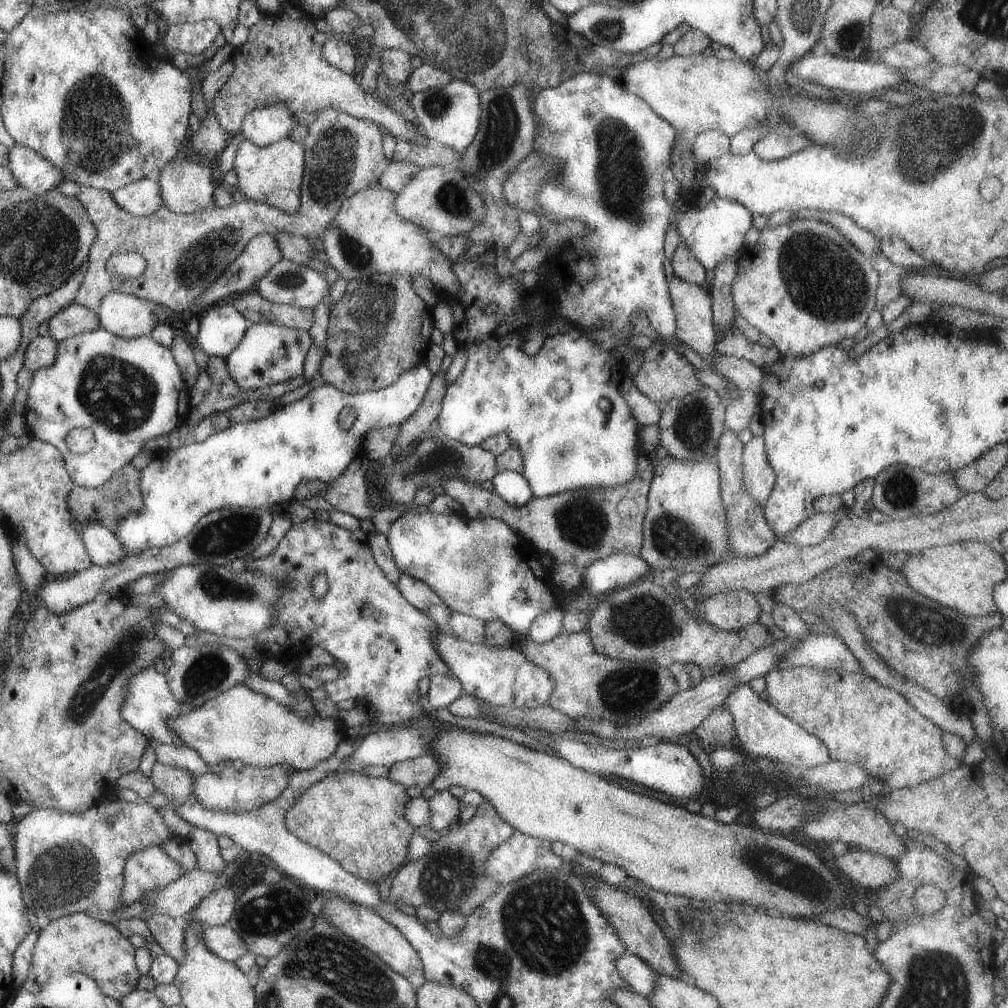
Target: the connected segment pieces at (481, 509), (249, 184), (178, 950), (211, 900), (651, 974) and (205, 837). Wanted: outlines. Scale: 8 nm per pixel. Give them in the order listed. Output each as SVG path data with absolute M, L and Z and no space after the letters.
M641 453L638 456L638 472L632 480L622 482L610 488L574 488L574 490L564 490L552 496L538 498L533 496L524 506L512 506L506 504L498 494L489 493L480 485L462 478L450 478L442 480L440 486L444 487L446 495L456 500L462 506L462 512L470 518L498 518L506 522L516 534L518 534L531 548L537 552L545 552L551 556L554 563L574 564L580 570L586 569L598 560L608 556L623 553L634 557L639 557L642 550L642 522L644 522L647 510L647 495L653 478L653 459L649 459L647 454Z
M289 137L264 147L256 146L247 139L240 142L233 167L238 177L237 190L244 194L245 199L274 206L288 214L298 212L306 162L304 147L305 144Z
M156 914L145 922L154 941L162 947L165 954L180 962L184 958L182 954L186 954L183 952L183 924L181 921L174 920L170 916Z
M229 884L206 896L188 915L204 927L226 925L236 906L236 886Z
M626 951L618 958L616 970L640 996L647 999L654 992L658 974L642 958Z
M193 827L185 839L188 840L196 854L197 869L222 876L222 870L226 868L226 863L220 854L221 849L216 834L202 830L202 828Z

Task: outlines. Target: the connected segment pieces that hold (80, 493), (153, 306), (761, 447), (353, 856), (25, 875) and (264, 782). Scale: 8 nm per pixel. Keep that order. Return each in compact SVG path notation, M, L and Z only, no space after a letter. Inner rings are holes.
M131 463L126 464L117 472L114 472L110 479L97 488L83 488L75 485L68 496L66 496L66 504L68 504L68 512L76 521L76 524L84 524L88 520L104 524L105 528L110 528L112 532L118 526L118 520L122 516L126 516L130 510L136 512L142 508L142 494L139 488L138 471Z
M111 291L95 311L99 328L123 338L149 336L159 321L168 322L164 308L153 301Z
M763 435L753 436L743 446L742 469L746 492L750 494L750 498L754 498L754 502L764 507L776 482L766 454Z
M359 771L330 773L318 776L315 784L299 796L284 814L284 824L298 840L335 859L347 872L378 884L388 875L393 875L409 859L410 840L416 834L416 828L405 818L406 806L410 800L407 789L388 778L374 778Z
M117 798L103 801L80 814L60 812L52 808L36 808L18 819L13 826L16 864L14 875L20 884L22 899L28 912L49 920L68 914L85 913L96 920L113 924L114 912L124 906L118 898L124 886L122 874L126 858L136 850L144 850L148 846L160 847L166 840L175 838L158 810L144 802L126 802Z
M229 764L222 765L221 769L214 772L206 772L196 777L192 786L192 796L202 802L210 810L232 810L232 812L249 812L267 804L278 797L288 784L288 778L292 776L293 768L288 765L276 765L270 768L258 768L250 765L242 770L234 770Z

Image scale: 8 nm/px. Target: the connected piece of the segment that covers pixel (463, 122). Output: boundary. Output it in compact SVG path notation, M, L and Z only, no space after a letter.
M452 79L446 86L413 93L408 102L408 110L411 110L413 120L430 141L454 150L456 156L463 154L464 150L472 144L482 118L480 93L471 83L458 79Z

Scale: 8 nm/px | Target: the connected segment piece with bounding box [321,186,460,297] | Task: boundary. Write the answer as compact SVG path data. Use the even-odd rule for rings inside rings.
M376 186L367 187L346 198L321 235L328 262L346 281L377 273L426 276L442 294L448 297L456 294L460 290L460 282L452 270L452 262L434 248L433 235L408 220L402 220L394 212L394 200L396 193Z

